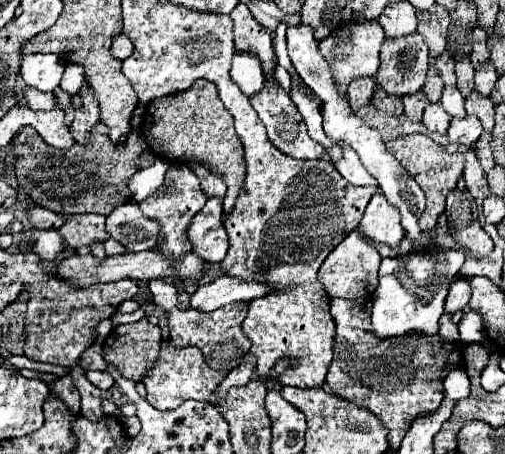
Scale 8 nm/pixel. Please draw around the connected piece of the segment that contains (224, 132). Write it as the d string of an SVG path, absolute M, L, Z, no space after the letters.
M195 80L195 84L185 92L155 98L145 110L141 132L145 136L149 150L157 158L169 158L171 164L179 164L185 160L201 160L205 164L211 164L213 172L223 174L229 186L227 200L223 202L225 220L225 212L231 212L231 208L235 206L235 196L239 194L239 188L243 188L245 164L243 146L233 128L233 116L219 100L215 84L211 84L209 80Z

